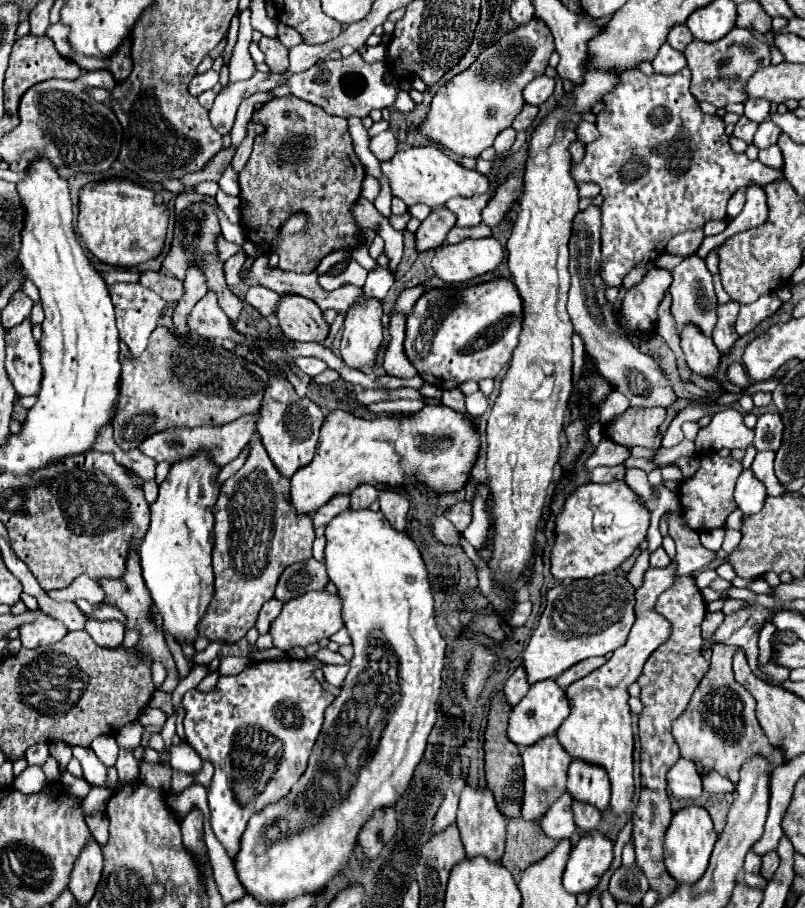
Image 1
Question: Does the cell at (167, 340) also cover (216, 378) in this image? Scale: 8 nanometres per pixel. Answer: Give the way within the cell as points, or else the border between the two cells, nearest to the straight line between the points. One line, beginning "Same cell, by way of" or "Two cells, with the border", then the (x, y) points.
Same cell, by way of (194, 356)

